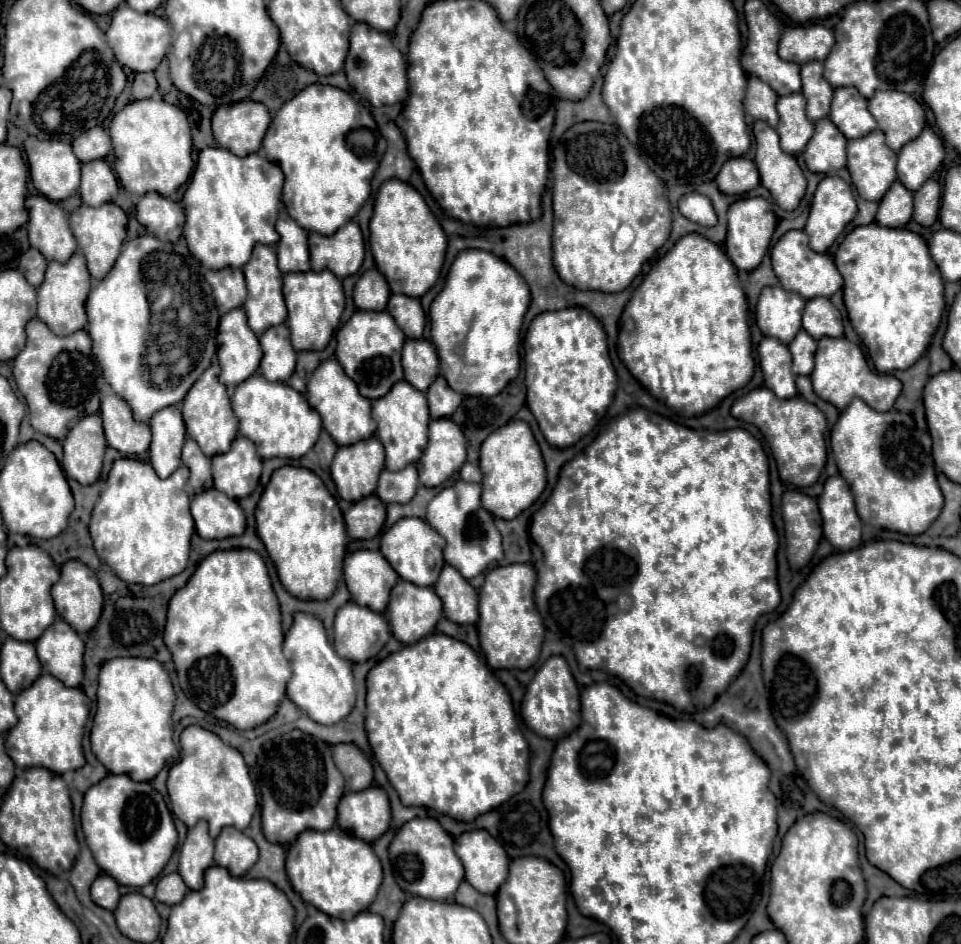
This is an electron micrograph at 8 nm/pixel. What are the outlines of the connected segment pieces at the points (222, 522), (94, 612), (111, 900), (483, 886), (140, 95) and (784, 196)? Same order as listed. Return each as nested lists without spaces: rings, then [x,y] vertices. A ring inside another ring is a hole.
[[[209,488],[191,500],[191,516],[201,538],[229,538],[245,532],[245,514],[223,492]]]
[[[67,560],[61,566],[61,578],[55,584],[51,594],[53,594],[53,602],[55,602],[57,614],[63,620],[67,620],[75,628],[75,632],[87,634],[99,622],[101,608],[103,608],[103,592],[101,592],[101,586],[99,586],[93,570],[89,566],[85,566],[83,562]]]
[[[99,874],[95,878],[95,882],[91,884],[91,900],[105,908],[105,910],[115,910],[119,904],[119,884],[115,880],[111,880],[111,876],[107,874]]]
[[[469,830],[455,838],[455,852],[463,860],[465,880],[483,894],[495,894],[507,878],[509,858],[487,830]]]
[[[153,72],[135,74],[135,80],[133,80],[133,98],[135,100],[143,100],[143,98],[151,98],[155,94],[157,94],[157,80],[155,80]]]
[[[755,122],[753,124],[753,134],[755,134],[755,144],[757,144],[755,164],[759,168],[761,184],[771,192],[771,196],[775,198],[775,202],[783,210],[795,210],[799,206],[799,202],[801,202],[801,198],[805,194],[805,186],[807,186],[807,180],[805,180],[797,160],[791,154],[785,154],[779,148],[779,136],[767,122]]]

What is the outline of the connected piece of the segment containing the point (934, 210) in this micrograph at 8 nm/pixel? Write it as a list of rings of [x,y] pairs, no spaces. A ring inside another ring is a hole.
[[[927,180],[919,192],[915,192],[913,220],[921,226],[931,226],[937,220],[941,204],[941,186],[937,180]]]

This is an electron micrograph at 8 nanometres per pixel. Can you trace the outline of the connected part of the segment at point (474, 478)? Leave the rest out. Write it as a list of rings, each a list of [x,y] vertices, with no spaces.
[[[465,462],[459,474],[461,474],[461,478],[467,480],[467,482],[481,482],[481,478],[483,478],[479,466],[477,466],[477,464],[471,464],[471,462]]]

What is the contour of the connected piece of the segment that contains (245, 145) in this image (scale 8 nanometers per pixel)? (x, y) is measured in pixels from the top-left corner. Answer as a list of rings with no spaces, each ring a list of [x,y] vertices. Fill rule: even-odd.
[[[255,100],[219,106],[211,118],[215,142],[237,156],[247,156],[261,148],[269,122],[271,116],[267,108]]]

